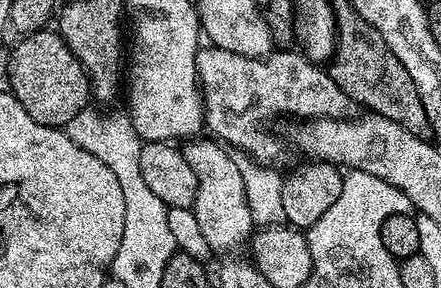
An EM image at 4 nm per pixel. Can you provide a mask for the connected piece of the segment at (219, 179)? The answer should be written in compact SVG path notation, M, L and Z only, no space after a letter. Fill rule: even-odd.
M191 139L183 143L180 148L189 166L195 171L198 182L192 211L210 248L217 251L219 248L220 251L226 252L229 248L240 247L242 243L245 245L251 239L256 225L252 218L252 210L248 208L244 178L240 178L240 170L233 155L217 139L202 139Z

